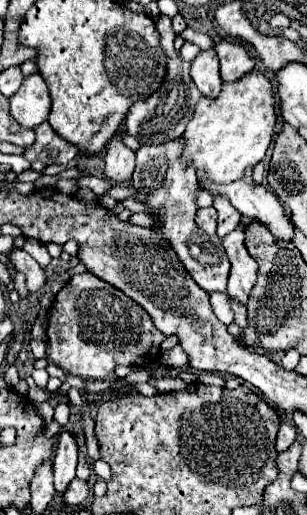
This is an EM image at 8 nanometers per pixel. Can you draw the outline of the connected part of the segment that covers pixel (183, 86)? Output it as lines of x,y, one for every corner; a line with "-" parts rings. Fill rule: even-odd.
158,17
156,19
156,29
162,35
160,45
164,47
164,51
168,51
168,75
164,81
164,87
160,87
160,91
156,91
150,99
144,101
136,101
130,111
128,117
124,121
124,127
128,131
128,135
132,135
138,143
144,145
158,145
158,143
166,143
166,141
174,141
184,133
184,127
188,123
188,119
194,115
194,107
200,101
200,91
194,87
192,77
190,77
190,63
180,59
180,55
174,51
174,39
176,33
170,27
170,19
168,17

